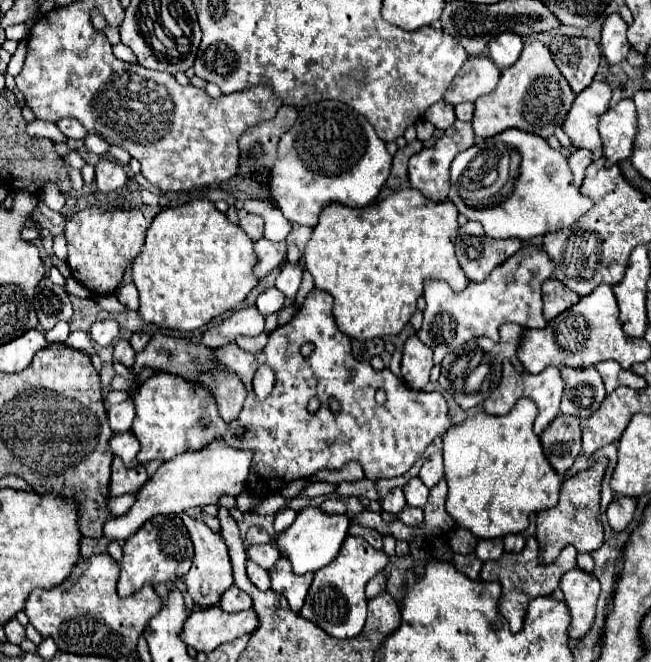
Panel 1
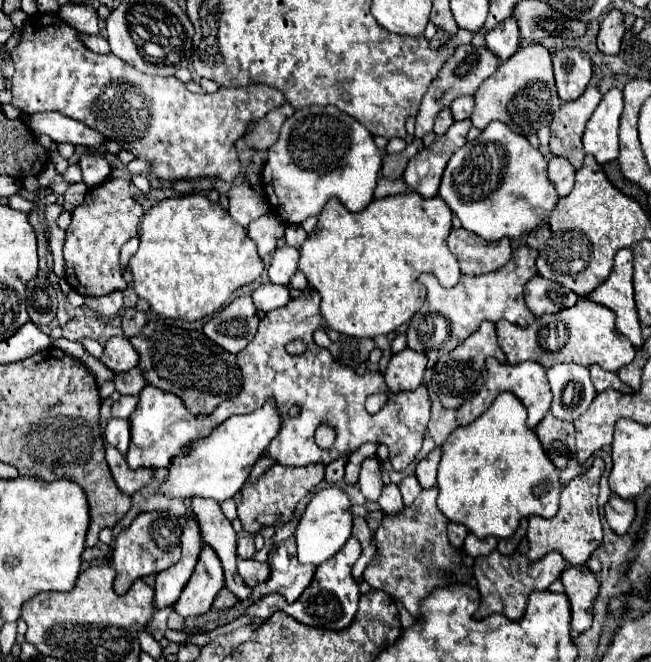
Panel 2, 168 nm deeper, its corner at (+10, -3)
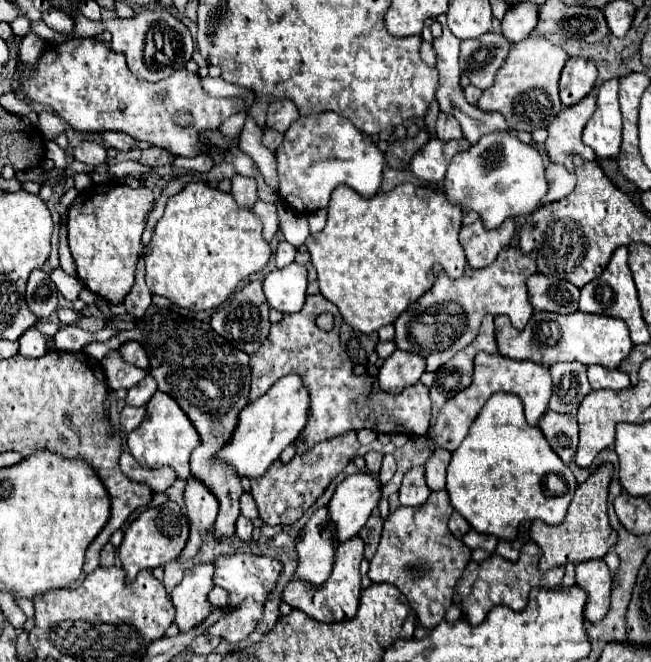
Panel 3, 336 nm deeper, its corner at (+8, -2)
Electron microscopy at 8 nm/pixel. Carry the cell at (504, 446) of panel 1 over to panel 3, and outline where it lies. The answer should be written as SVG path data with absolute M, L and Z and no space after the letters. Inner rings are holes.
M496 393L482 407L458 451L452 453L446 491L452 507L476 531L512 541L522 521L540 519L546 525L564 521L576 485L570 467L560 461L542 431L526 423L518 395Z

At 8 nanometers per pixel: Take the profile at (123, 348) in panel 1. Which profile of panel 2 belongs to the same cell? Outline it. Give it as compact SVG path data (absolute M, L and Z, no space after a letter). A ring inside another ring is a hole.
M114 336L114 338L108 338L100 360L114 372L128 372L138 364L138 354L132 348L128 338Z

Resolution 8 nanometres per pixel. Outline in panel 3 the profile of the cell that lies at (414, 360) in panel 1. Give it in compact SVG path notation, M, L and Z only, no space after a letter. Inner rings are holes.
M396 349L378 369L378 385L382 391L396 395L404 387L420 381L420 375L424 371L426 371L426 361L420 355Z

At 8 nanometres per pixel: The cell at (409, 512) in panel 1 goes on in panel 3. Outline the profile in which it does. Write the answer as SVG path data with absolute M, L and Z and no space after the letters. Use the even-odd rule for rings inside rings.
M386 453L386 455L384 455L384 461L382 461L382 467L380 467L380 473L378 473L380 483L386 485L386 483L392 479L394 471L396 471L396 459L394 459L392 453Z

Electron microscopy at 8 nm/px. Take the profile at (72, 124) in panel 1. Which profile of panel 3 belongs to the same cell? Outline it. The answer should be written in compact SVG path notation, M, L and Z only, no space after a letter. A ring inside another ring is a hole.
M114 131L102 133L102 137L104 137L104 141L106 141L110 147L114 147L114 149L118 149L118 151L130 151L130 149L138 143L138 139L132 139L130 135L114 133Z

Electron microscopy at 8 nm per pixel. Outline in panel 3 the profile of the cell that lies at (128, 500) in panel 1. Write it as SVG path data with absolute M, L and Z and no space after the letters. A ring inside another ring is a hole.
M196 563L186 569L184 579L172 589L170 597L176 607L176 625L180 633L188 633L198 627L210 613L212 605L208 603L208 591L214 587L212 583L214 565L212 563Z

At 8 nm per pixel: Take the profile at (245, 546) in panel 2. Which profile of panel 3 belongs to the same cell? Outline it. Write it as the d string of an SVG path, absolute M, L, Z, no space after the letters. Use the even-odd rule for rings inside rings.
M240 515L238 521L236 521L236 535L238 535L242 541L252 541L252 531L254 531L252 521Z

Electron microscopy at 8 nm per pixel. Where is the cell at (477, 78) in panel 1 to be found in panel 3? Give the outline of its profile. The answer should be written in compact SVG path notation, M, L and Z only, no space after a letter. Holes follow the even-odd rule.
M484 33L478 39L460 43L460 63L470 73L472 85L478 89L492 87L496 71L508 57L510 43L502 33Z

